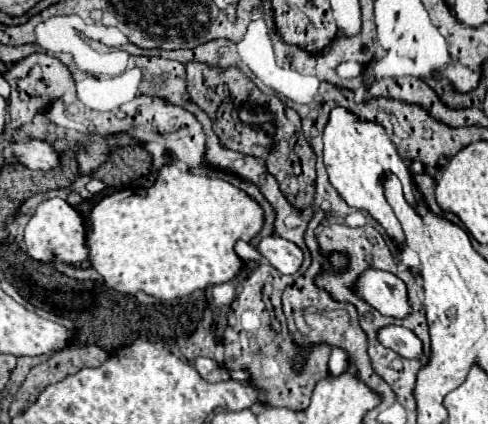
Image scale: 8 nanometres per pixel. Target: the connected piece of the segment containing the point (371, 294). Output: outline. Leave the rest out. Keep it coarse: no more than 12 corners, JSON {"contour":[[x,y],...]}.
{"contour":[[367,270],[357,294],[385,316],[407,318],[401,278]]}

